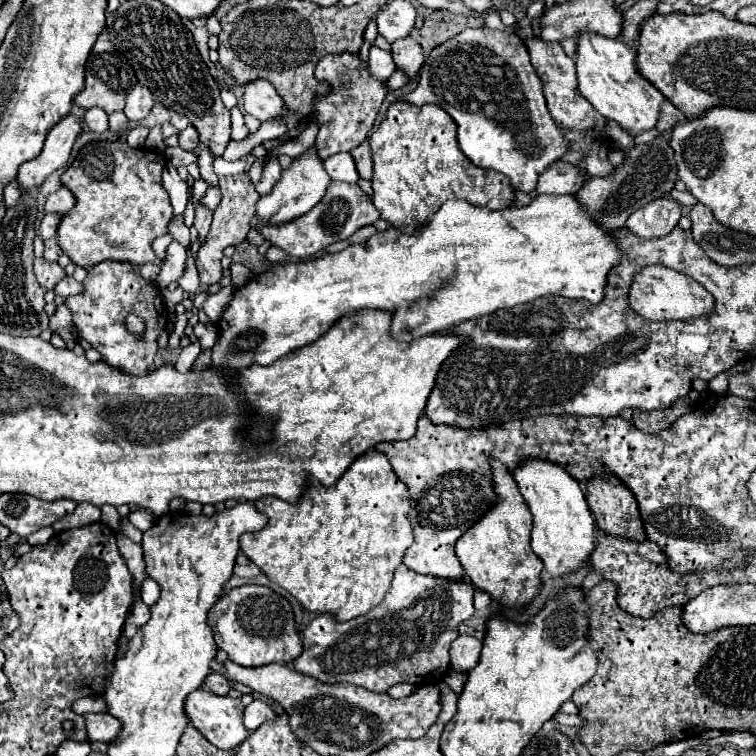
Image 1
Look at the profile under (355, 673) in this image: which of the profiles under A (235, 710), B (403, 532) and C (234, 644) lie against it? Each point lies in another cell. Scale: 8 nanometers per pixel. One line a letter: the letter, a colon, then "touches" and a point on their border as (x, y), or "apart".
A: apart
B: touches (363, 613)
C: touches (300, 652)

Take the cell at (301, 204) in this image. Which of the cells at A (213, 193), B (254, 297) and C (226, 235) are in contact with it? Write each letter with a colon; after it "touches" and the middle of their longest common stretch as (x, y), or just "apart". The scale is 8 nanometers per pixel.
A: apart
B: apart
C: touches (255, 208)

